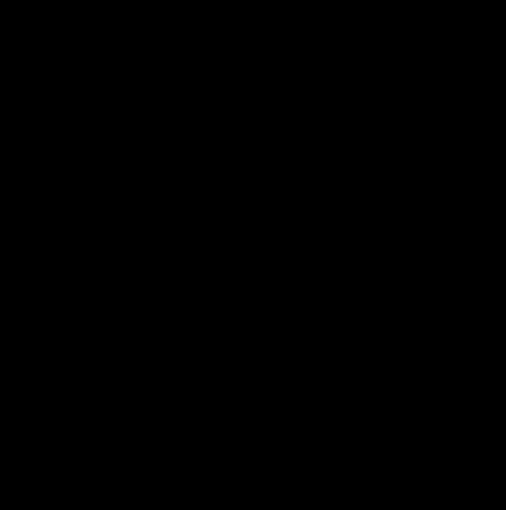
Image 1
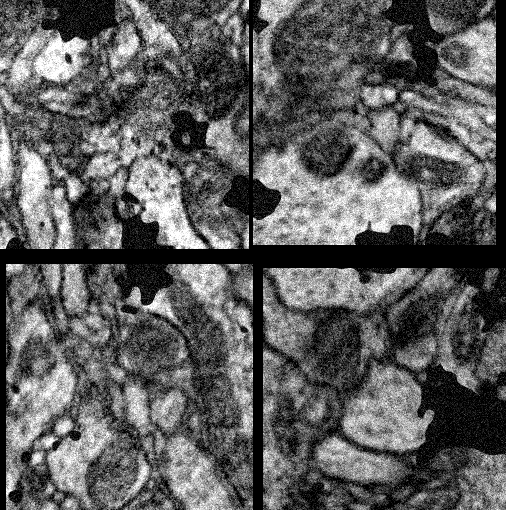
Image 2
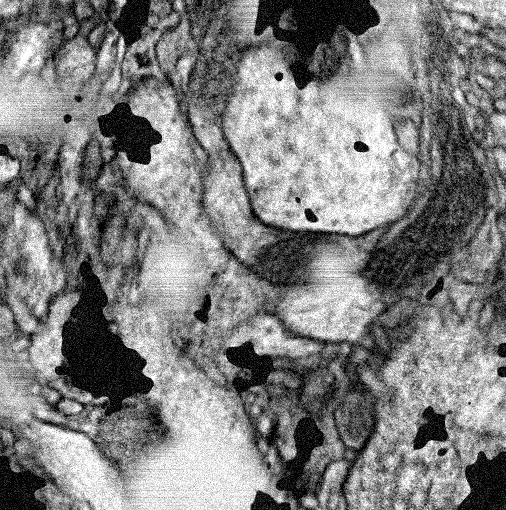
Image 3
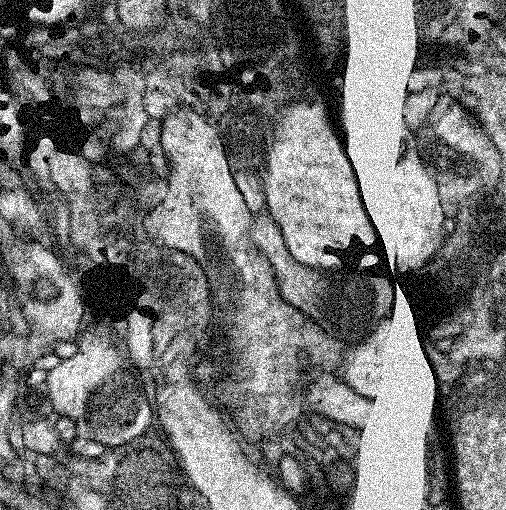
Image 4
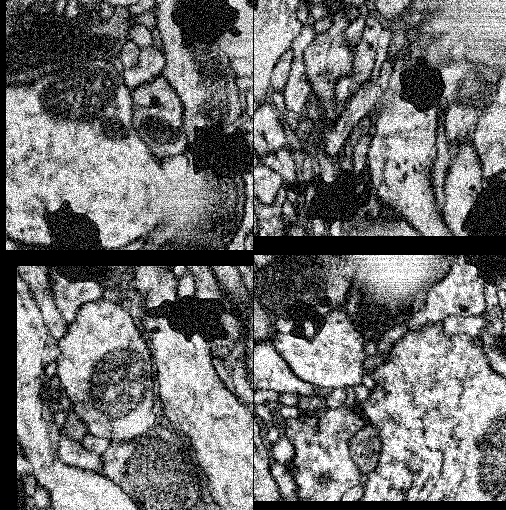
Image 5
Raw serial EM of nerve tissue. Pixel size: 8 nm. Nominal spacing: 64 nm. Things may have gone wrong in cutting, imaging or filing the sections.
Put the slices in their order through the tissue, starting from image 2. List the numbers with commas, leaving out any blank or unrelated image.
2, 4, 3, 5

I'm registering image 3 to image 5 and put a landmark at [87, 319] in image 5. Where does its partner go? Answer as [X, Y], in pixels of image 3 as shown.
[56, 312]

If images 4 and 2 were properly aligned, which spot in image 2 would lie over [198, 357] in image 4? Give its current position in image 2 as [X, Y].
[191, 407]

